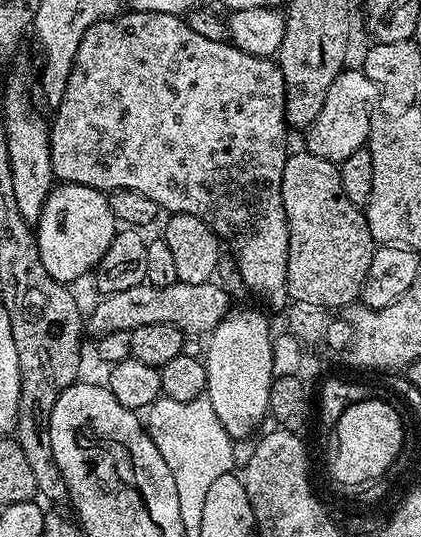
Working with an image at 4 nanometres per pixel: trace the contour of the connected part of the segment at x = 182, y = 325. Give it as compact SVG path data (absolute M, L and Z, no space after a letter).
M177 280L168 287L156 287L147 283L128 287L128 291L116 291L105 294L102 302L88 313L88 329L94 335L124 331L129 333L136 327L144 327L152 323L164 323L176 327L183 335L190 333L203 333L209 335L214 328L231 312L230 297L210 281L204 283L184 283Z

